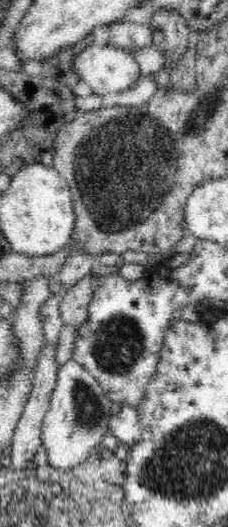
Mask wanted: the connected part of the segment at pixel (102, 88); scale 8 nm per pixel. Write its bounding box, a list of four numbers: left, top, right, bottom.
[72,46,139,95]

